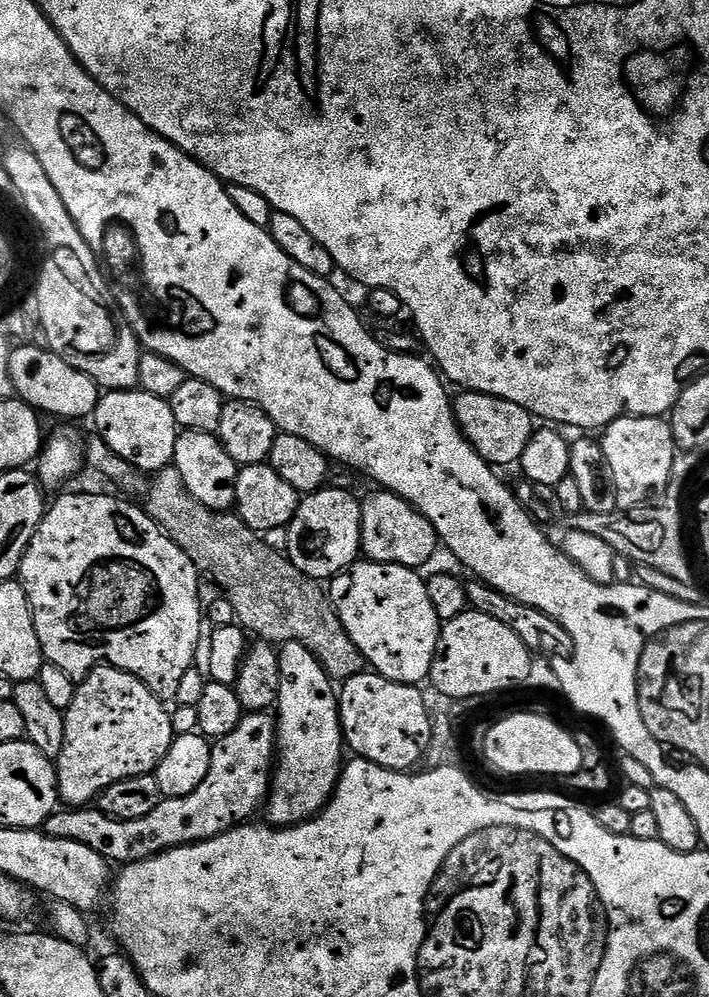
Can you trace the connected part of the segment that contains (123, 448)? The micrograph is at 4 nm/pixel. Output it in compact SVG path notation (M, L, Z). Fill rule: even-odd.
M108 390L100 397L94 413L95 420L95 435L101 436L118 458L126 458L126 462L141 472L155 474L172 464L178 429L167 400L154 398L154 394L139 390Z

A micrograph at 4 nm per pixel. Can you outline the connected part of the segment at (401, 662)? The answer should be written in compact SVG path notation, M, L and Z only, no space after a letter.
M357 562L330 581L332 605L365 661L381 676L417 686L432 675L442 627L438 614L434 614L425 577L420 575L417 569L401 564Z

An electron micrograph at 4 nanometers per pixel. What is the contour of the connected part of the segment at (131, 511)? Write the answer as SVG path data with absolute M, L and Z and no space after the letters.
M72 492L69 496L58 497L53 504L51 501L30 546L24 551L18 583L26 590L26 598L32 607L34 630L38 634L40 649L44 651L44 659L47 663L58 666L58 670L66 670L69 678L77 682L83 680L93 668L101 666L120 668L123 672L129 672L130 675L138 677L159 700L172 702L176 699L178 685L182 683L186 670L190 670L197 663L196 651L199 648L201 651L202 648L202 636L200 640L200 620L202 624L200 580L202 581L202 576L197 572L194 562L190 562L188 555L156 525L143 507L135 508L132 505L135 503L119 495L116 496L91 496L88 492Z

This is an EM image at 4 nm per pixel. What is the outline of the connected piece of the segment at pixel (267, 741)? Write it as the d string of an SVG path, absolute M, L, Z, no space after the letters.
M250 712L241 718L238 726L212 745L210 774L202 778L202 786L194 794L182 798L161 800L150 814L143 818L119 820L110 818L96 806L75 810L57 810L52 813L42 830L47 836L68 838L90 846L113 865L123 866L181 848L210 838L218 838L231 828L241 827L261 811L272 786L274 757L278 752L275 715L268 712Z

